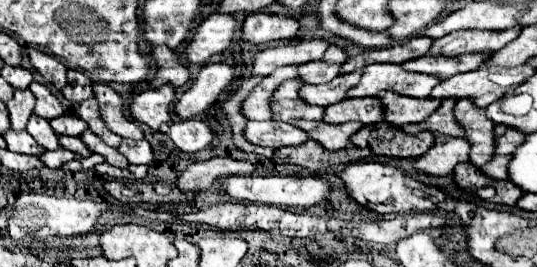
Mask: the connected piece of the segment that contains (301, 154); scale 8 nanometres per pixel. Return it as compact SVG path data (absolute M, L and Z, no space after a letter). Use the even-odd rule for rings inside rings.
M304 142L300 146L284 146L284 148L278 148L276 154L270 158L274 164L296 164L296 166L302 166L302 168L308 168L312 172L316 170L324 170L328 166L338 166L338 164L346 164L350 162L350 156L346 150L340 150L340 152L328 152L328 150L322 150L322 146L318 142Z

